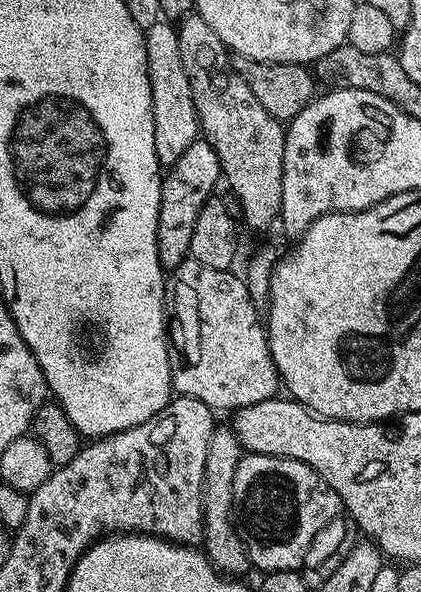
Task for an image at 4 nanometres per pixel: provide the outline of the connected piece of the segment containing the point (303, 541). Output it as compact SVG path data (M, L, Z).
M246 453L232 481L233 512L253 568L266 574L301 570L304 555L320 527L332 523L343 512L342 500L312 467L287 457Z

